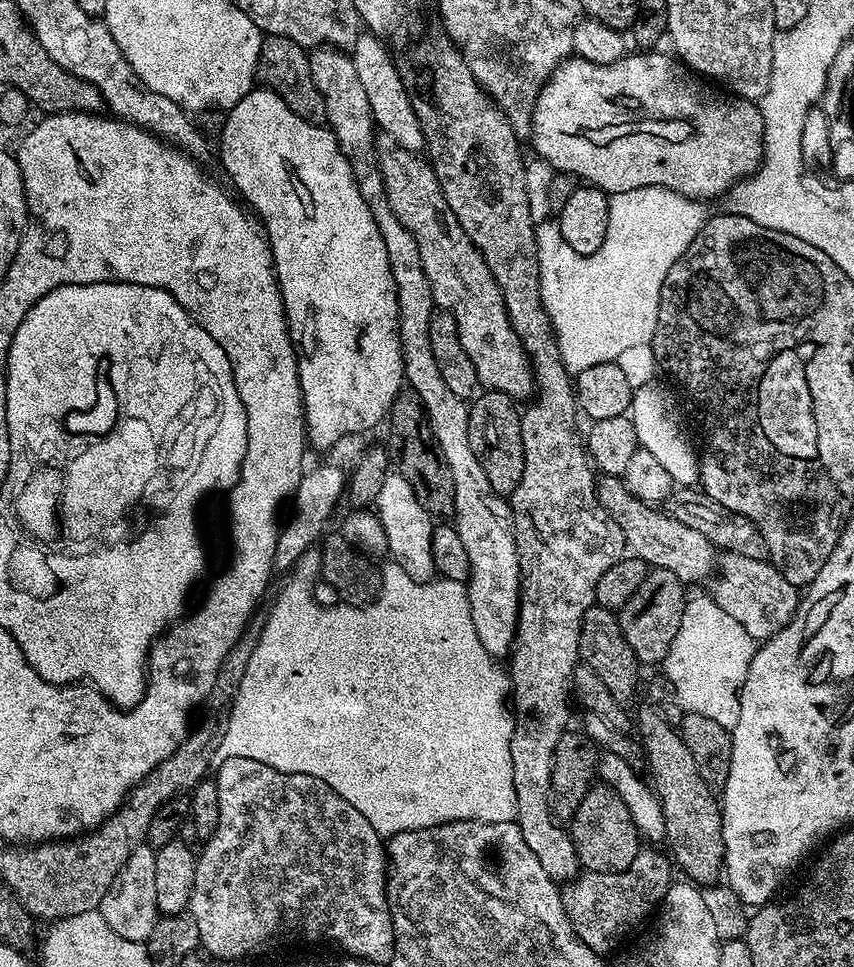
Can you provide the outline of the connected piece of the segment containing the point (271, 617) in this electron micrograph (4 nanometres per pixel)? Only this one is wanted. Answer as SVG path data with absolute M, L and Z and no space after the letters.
M313 546L313 547L311 547L311 548L309 548L309 550L308 550L308 552L307 552L307 553L306 553L306 554L302 554L302 558L301 558L301 559L300 559L300 560L299 560L299 561L298 561L298 563L297 563L297 564L296 564L296 566L295 566L295 568L293 568L293 569L291 569L291 572L290 572L290 575L289 575L289 576L292 576L292 577L290 577L290 578L289 578L289 580L288 580L288 581L286 581L286 582L285 582L285 584L284 584L284 585L282 585L282 586L281 586L281 588L280 588L280 593L278 593L278 594L277 594L277 596L276 596L276 601L274 601L274 602L273 602L273 604L272 604L272 609L270 609L270 610L269 610L269 612L266 612L266 615L265 615L265 616L264 616L264 625L263 625L263 626L262 626L262 634L261 634L261 635L260 635L260 637L259 637L259 638L258 638L258 639L256 639L256 645L255 645L255 646L254 646L254 654L250 654L250 662L246 662L246 670L245 670L245 671L244 671L244 673L243 673L243 674L242 674L242 682L241 682L241 683L240 683L240 685L239 685L239 686L238 686L238 690L237 690L237 691L236 691L236 697L235 697L235 698L234 698L234 702L233 702L233 703L232 703L232 713L231 713L231 714L230 714L230 722L229 722L229 723L228 723L228 725L227 725L227 726L226 726L226 735L224 735L224 736L223 736L223 738L222 738L222 746L218 746L218 754L217 754L217 755L216 755L216 760L217 760L217 761L222 761L222 760L225 760L225 759L226 759L226 758L254 758L254 762L262 762L262 763L263 763L263 764L265 764L265 765L266 765L266 766L274 766L274 770L282 770L282 771L283 771L283 772L293 772L293 773L294 773L294 774L310 774L310 775L311 775L311 776L313 776L313 777L314 777L314 778L322 778L322 782L326 782L326 786L330 786L330 787L331 787L331 788L332 788L332 789L334 789L334 790L335 790L335 791L336 791L336 792L337 792L337 794L338 794L338 795L339 795L339 796L341 796L341 797L342 797L342 798L346 798L346 802L350 802L350 806L354 806L354 810L358 810L358 814L362 814L362 815L363 815L363 816L364 816L364 817L365 817L365 818L366 818L366 822L370 822L370 826L374 826L374 830L375 830L375 831L376 831L376 833L377 833L377 834L378 834L378 835L379 835L379 836L380 836L380 837L382 837L382 838L391 838L391 837L393 837L393 836L397 836L397 835L398 835L398 834L402 834L402 833L403 833L403 832L405 832L405 831L406 831L406 830L422 830L422 829L423 829L423 828L429 828L429 827L430 827L430 826L438 826L438 825L439 825L439 824L448 824L448 823L450 823L450 821L452 821L452 820L481 820L481 821L482 821L482 822L513 822L513 821L515 821L515 818L516 818L516 795L515 795L515 794L514 794L514 770L513 770L513 769L512 769L512 763L511 763L511 762L510 762L510 738L511 738L511 737L512 737L512 721L513 721L513 719L514 719L514 717L513 717L513 715L512 715L512 709L511 709L511 707L509 707L509 705L508 705L508 703L509 703L509 700L510 700L510 676L509 676L509 673L508 673L508 672L507 672L507 671L505 671L505 669L504 669L504 672L503 672L503 670L502 670L502 669L500 669L500 668L499 668L499 666L498 666L498 665L496 665L496 664L499 664L499 663L498 663L498 660L497 660L497 657L495 657L495 656L491 656L491 655L490 655L490 653L489 653L489 652L487 652L487 650L485 650L485 648L484 648L484 647L483 647L483 646L482 646L482 642L478 642L478 630L474 630L474 618L470 618L470 602L469 602L469 601L468 601L468 590L467 590L467 587L466 587L466 584L465 584L465 581L462 581L462 580L446 580L446 579L443 579L443 578L433 578L433 579L430 579L430 580L426 580L426 581L422 581L422 580L415 580L415 579L414 579L414 578L410 578L410 574L406 574L406 570L402 570L402 566L401 566L401 565L400 565L400 564L397 564L397 563L395 563L395 562L392 562L392 563L389 563L389 565L390 565L390 566L389 566L389 568L388 568L388 569L387 569L387 568L386 568L386 567L385 567L385 568L384 568L384 569L383 569L383 572L382 572L382 579L381 579L381 581L380 581L380 594L379 594L379 596L377 596L377 597L376 597L376 599L375 599L375 600L373 600L373 601L372 601L372 603L371 603L371 604L366 604L366 605L363 605L363 606L357 606L357 605L355 605L355 604L345 604L345 603L343 603L343 602L341 602L341 603L338 603L338 604L336 604L336 605L334 605L334 606L333 606L333 607L332 607L332 608L327 608L327 607L326 607L326 606L322 606L322 605L319 605L319 604L318 604L318 602L316 602L316 601L315 601L315 598L314 598L314 594L313 594L313 593L312 593L312 587L313 587L313 586L314 586L314 585L315 585L315 584L316 584L316 582L317 582L317 581L318 581L318 577L319 577L319 576L320 576L320 575L321 575L321 572L322 572L322 552L321 552L321 549L320 549L320 548L319 548L319 547L316 547L316 546Z

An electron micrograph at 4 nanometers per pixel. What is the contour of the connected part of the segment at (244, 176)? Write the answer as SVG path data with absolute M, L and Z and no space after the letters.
M256 86L246 94L246 98L242 98L234 107L227 109L218 138L220 138L220 144L218 140L219 163L222 168L224 164L225 174L232 179L233 186L244 195L243 203L258 217L264 234L268 238L268 245L272 248L272 266L276 270L276 281L280 283L280 297L284 299L284 317L288 320L288 337L292 339L292 344L296 347L300 393L304 396L307 443L311 447L313 444L316 448L332 448L339 440L344 440L347 436L368 432L375 424L383 425L392 411L394 398L406 384L404 359L400 345L398 294L394 286L394 274L390 274L390 258L386 258L386 242L382 242L382 234L378 234L374 214L370 214L370 206L366 206L366 198L362 198L362 190L358 190L358 182L354 182L350 162L342 154L331 128L311 124L298 118L298 114L291 112L286 102L278 98L278 94L274 94L269 88Z

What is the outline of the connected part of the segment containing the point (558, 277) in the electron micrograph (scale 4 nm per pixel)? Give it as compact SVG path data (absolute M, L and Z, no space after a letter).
M542 159L532 160L525 165L526 194L536 224L540 293L556 333L560 360L575 374L586 366L619 361L619 356L643 344L651 345L664 279L704 225L705 205L662 186L613 192L606 238L598 251L583 256L562 238L559 223L545 220L552 212L549 190L555 169Z

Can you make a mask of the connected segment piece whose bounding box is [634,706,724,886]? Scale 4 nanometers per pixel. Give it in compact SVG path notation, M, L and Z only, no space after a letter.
M644 706L634 716L639 742L646 753L646 770L652 774L654 789L665 816L664 840L675 867L685 872L687 879L697 886L713 885L721 879L724 866L722 842L721 801L717 793L702 778L690 746L680 737L679 731L662 714L651 706Z

